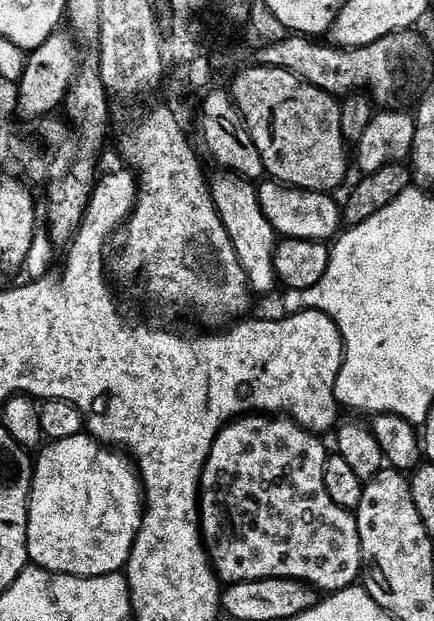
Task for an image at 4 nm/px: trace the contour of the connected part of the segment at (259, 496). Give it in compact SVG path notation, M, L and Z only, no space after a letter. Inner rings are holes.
M247 413L241 417L235 417L216 433L208 449L208 457L204 461L202 476L198 482L198 525L202 528L202 545L206 548L206 556L214 566L214 574L223 584L264 577L280 577L308 583L319 592L329 593L351 586L357 580L354 579L357 575L359 578L364 564L358 521L347 508L336 505L336 501L328 497L328 489L324 489L324 461L328 454L328 447L326 448L318 439L321 438L315 432L304 429L294 419L279 417L274 413Z

